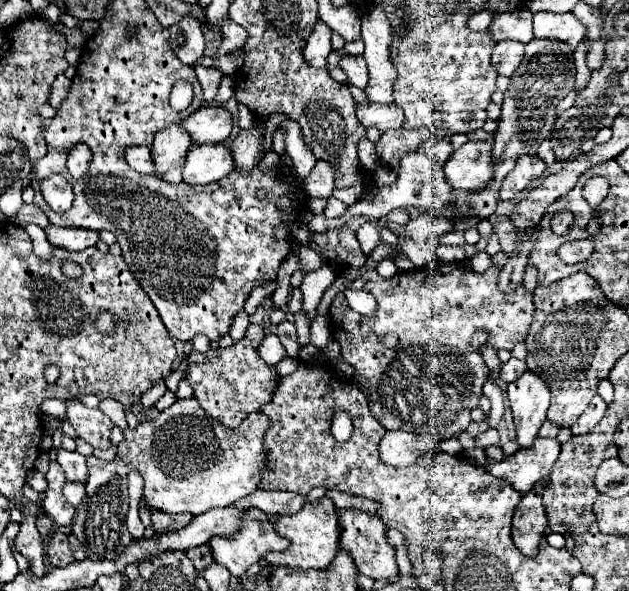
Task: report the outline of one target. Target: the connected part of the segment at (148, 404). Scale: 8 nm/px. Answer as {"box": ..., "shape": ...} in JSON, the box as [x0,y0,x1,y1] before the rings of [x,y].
{"box":[138,378,166,422],"shape":[[[162,378],[154,388],[150,388],[150,390],[142,396],[142,410],[140,410],[140,414],[138,414],[138,420],[140,420],[140,422],[144,422],[144,410],[146,410],[146,408],[152,408],[154,402],[156,402],[164,392],[166,392],[166,378]]]}

